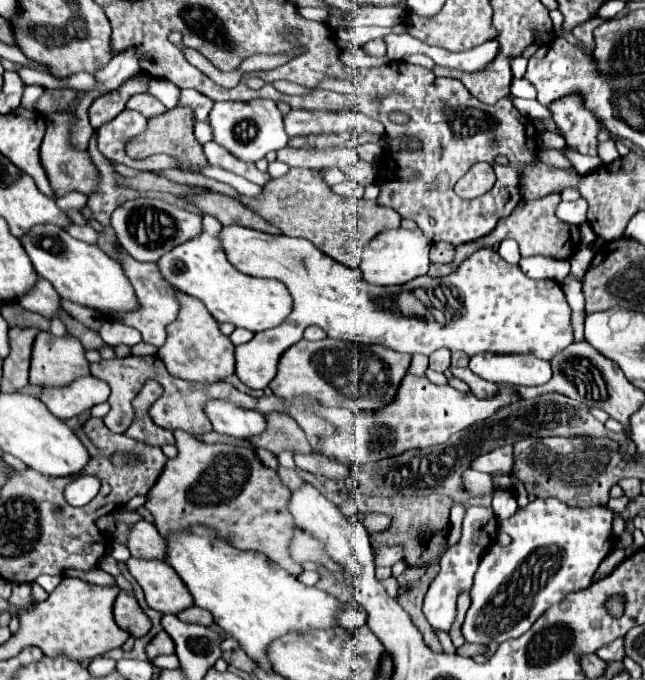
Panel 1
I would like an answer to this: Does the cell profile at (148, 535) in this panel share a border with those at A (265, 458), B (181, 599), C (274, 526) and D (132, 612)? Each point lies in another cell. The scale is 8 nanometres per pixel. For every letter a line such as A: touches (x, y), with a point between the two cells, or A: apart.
A: apart
B: touches (149, 559)
C: touches (158, 530)
D: apart

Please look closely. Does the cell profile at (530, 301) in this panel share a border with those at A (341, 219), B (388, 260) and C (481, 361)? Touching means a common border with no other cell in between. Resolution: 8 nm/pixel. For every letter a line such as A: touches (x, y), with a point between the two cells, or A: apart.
A: touches (320, 250)
B: touches (387, 285)
C: touches (511, 354)

